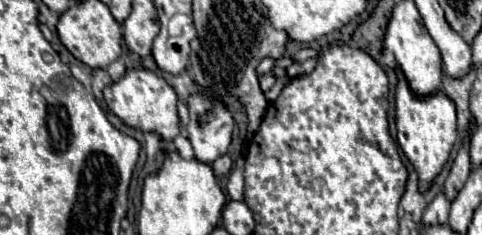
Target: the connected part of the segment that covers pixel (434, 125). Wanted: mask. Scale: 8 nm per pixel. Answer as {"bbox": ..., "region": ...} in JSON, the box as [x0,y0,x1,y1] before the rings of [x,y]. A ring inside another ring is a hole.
{"bbox":[395,67,457,191],"region":[[[399,67],[397,73],[397,87],[395,87],[395,123],[397,123],[397,141],[405,151],[407,159],[413,163],[415,171],[419,173],[419,189],[425,191],[435,175],[441,171],[445,161],[449,159],[449,151],[457,141],[457,117],[455,117],[455,103],[443,91],[417,97],[409,87],[405,75]]]}

